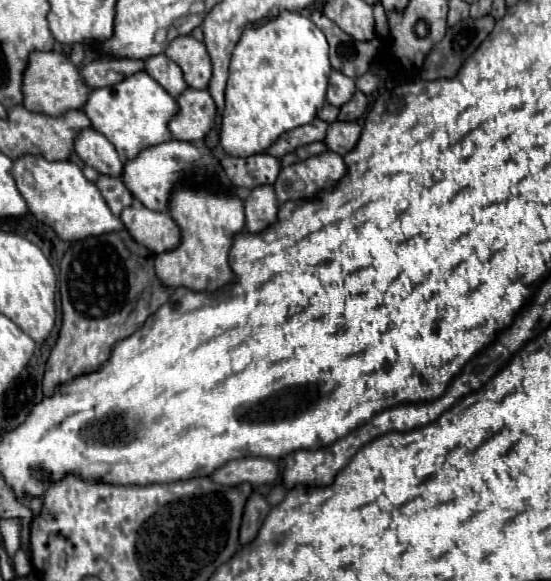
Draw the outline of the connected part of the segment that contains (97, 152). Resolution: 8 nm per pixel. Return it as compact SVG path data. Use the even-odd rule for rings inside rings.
M85 128L77 134L75 142L75 154L79 160L83 160L87 166L95 168L99 174L107 176L121 176L123 162L119 160L115 146L95 128Z

